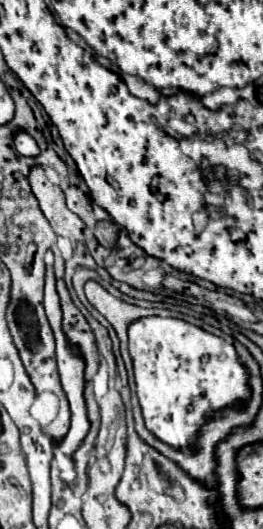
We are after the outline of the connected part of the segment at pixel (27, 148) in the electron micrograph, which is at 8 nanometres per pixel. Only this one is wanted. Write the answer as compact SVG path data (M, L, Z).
M20 131L16 135L16 149L24 157L38 157L40 155L40 149L38 149L36 141L28 133L24 133L24 131Z

